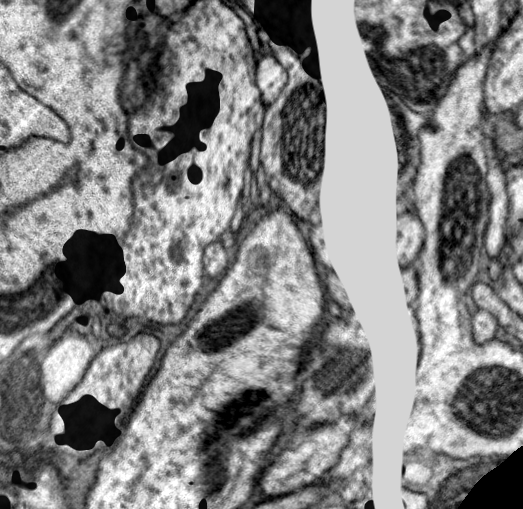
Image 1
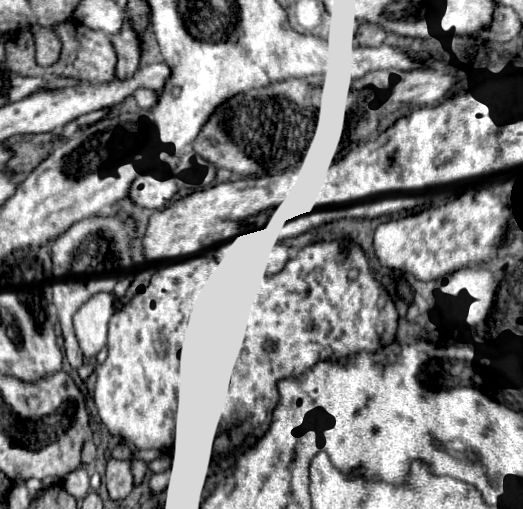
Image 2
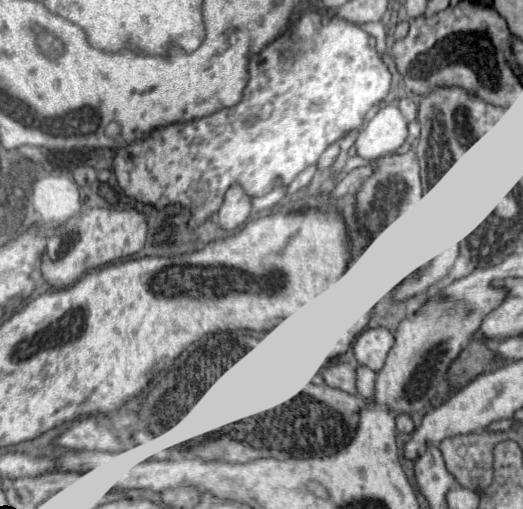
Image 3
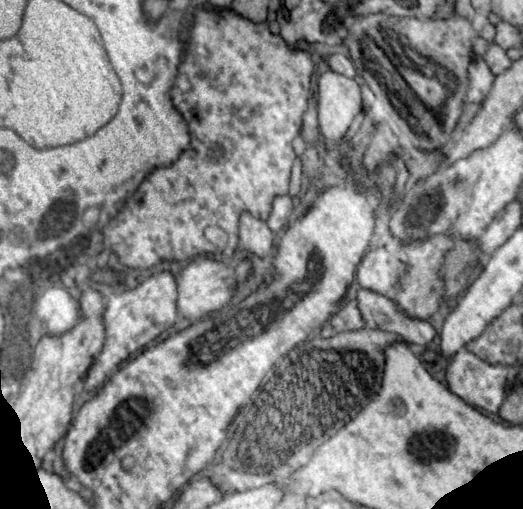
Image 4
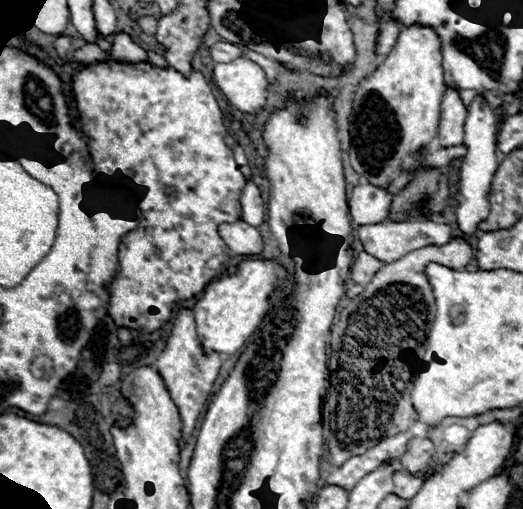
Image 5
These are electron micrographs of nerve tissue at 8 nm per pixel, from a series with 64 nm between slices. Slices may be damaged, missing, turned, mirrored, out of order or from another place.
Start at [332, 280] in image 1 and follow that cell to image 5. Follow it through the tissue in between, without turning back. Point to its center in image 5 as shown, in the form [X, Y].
[364, 268]

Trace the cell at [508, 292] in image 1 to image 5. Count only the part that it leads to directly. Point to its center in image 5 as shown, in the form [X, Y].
[519, 248]

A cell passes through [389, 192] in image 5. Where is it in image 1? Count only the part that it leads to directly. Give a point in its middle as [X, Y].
[406, 237]

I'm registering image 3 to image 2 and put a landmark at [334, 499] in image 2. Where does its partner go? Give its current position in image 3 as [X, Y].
[180, 4]

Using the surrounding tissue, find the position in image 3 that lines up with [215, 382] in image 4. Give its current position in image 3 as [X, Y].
[149, 322]

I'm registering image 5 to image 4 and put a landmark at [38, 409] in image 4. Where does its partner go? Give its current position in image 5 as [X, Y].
[152, 503]

